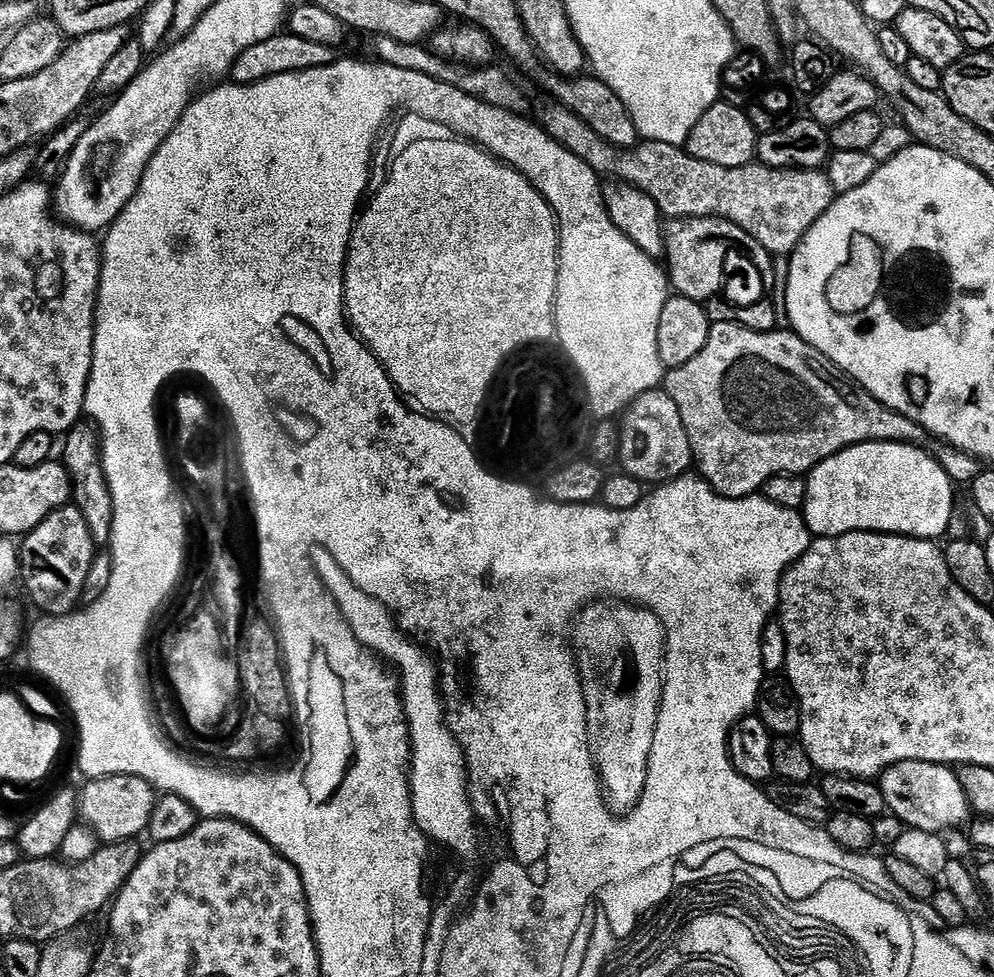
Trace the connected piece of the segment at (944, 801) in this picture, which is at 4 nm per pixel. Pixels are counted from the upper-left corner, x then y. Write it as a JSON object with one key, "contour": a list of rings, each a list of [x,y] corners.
{"contour":[[[917,760],[890,764],[884,769],[878,783],[884,795],[887,811],[900,819],[908,828],[944,834],[947,833],[947,828],[958,827],[967,816],[970,816],[968,799],[960,785],[960,777],[949,765],[918,762]]]}

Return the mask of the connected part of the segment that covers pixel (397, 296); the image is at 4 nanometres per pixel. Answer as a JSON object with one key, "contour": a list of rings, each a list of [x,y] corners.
{"contour":[[[416,144],[416,148],[408,148],[408,152],[404,152],[404,156],[422,154],[422,158],[400,158],[396,172],[392,172],[392,180],[388,180],[376,204],[372,204],[372,212],[364,216],[364,224],[360,224],[356,240],[352,240],[352,264],[348,264],[348,276],[344,280],[344,306],[356,335],[378,357],[401,397],[419,397],[421,404],[433,411],[445,412],[445,415],[452,415],[458,420],[468,420],[480,404],[493,368],[502,366],[511,357],[508,355],[518,351],[523,344],[536,344],[539,340],[556,336],[556,287],[560,273],[562,232],[558,227],[557,214],[552,211],[543,192],[516,169],[507,164],[494,164],[482,150],[461,144],[430,144],[430,148],[436,148],[436,154],[422,152],[424,146],[428,144]]]}

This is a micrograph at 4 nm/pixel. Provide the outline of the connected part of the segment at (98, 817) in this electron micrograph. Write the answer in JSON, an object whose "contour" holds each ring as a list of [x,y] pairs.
{"contour":[[[97,776],[78,792],[78,816],[104,844],[132,842],[148,831],[150,814],[156,805],[157,789],[137,776]]]}

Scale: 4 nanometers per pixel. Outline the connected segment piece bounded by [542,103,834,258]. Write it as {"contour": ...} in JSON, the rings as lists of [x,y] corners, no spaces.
{"contour":[[[553,103],[544,116],[542,127],[547,139],[561,144],[578,160],[586,162],[597,177],[629,184],[654,198],[658,210],[668,218],[691,220],[697,216],[712,216],[729,220],[746,230],[773,257],[787,257],[804,240],[804,235],[826,214],[834,193],[827,175],[811,168],[767,168],[753,162],[741,168],[714,166],[694,158],[683,147],[666,142],[644,140],[634,148],[615,148],[598,138],[578,114]]]}

